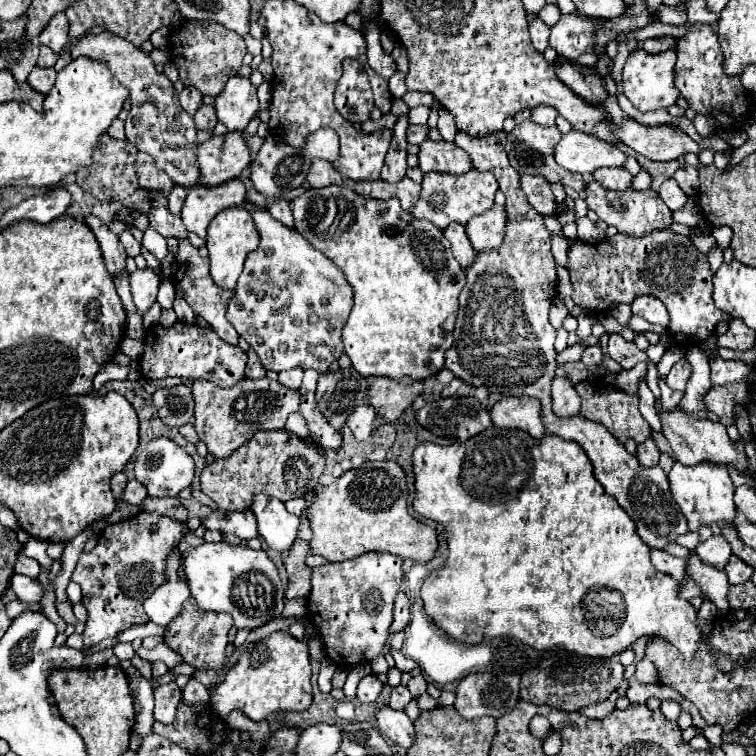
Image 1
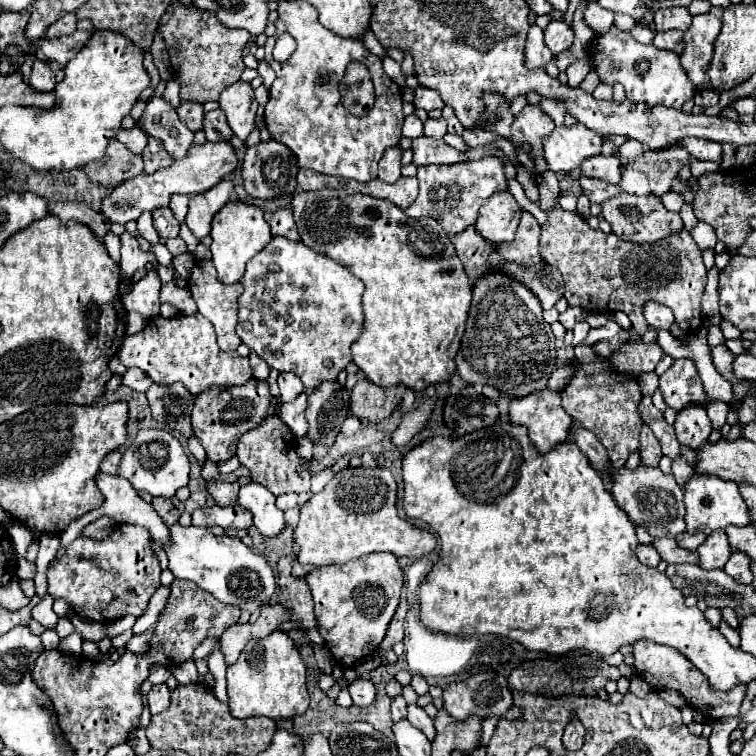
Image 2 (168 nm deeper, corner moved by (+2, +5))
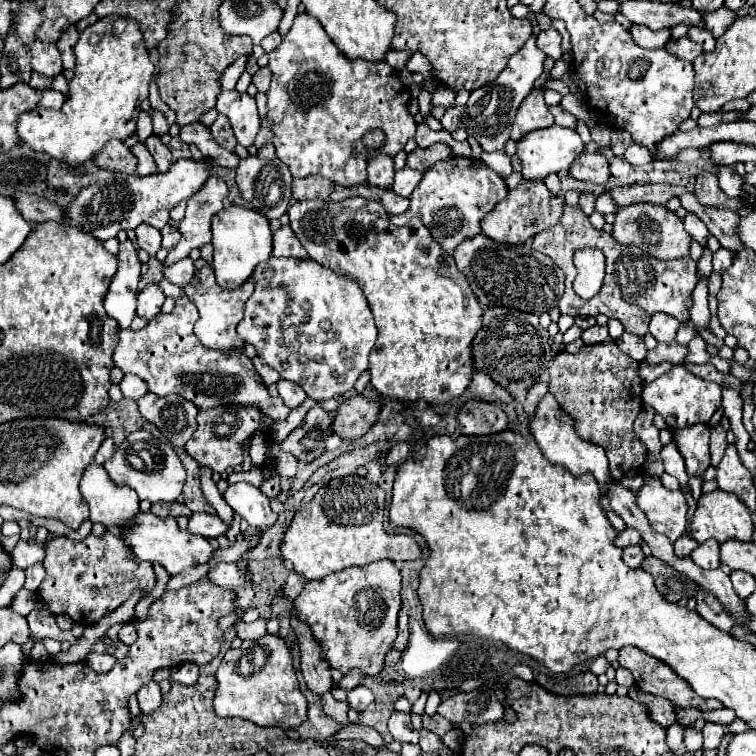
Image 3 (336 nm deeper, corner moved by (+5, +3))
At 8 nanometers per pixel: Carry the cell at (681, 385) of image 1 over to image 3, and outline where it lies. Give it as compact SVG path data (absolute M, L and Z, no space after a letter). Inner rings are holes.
M675 364L667 374L645 386L643 404L651 406L657 414L661 414L671 428L683 428L697 422L707 424L715 410L721 406L721 386L697 378L683 364Z

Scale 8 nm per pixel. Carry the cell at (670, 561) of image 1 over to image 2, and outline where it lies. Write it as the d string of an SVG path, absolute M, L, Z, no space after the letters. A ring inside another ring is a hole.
M638 544L636 556L638 556L638 560L640 560L642 564L646 564L646 566L650 566L650 568L656 568L656 566L660 564L660 554L658 554L652 546L648 546L648 544Z

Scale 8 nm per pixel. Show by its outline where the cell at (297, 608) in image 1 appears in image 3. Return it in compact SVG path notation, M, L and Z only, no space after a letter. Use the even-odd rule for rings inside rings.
M237 618L237 622L233 624L233 628L235 628L235 632L237 632L237 636L241 638L241 640L259 640L261 636L265 636L267 632L265 632L265 618L257 618L255 622L251 622L251 624L247 624L247 622L243 622L241 618Z

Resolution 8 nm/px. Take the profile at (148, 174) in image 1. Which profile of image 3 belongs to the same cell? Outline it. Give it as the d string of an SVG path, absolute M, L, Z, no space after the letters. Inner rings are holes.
M151 134L147 138L145 146L149 148L149 152L151 152L151 156L153 156L155 164L157 164L157 170L159 172L167 172L169 166L171 166L171 152L169 152L169 148L155 134Z

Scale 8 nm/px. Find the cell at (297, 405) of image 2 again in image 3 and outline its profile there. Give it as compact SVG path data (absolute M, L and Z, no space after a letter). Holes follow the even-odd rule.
M183 296L175 302L173 312L169 314L157 314L153 320L147 322L143 330L121 330L119 344L113 352L113 362L117 368L121 368L125 374L137 374L149 384L149 392L157 396L167 394L179 394L195 406L207 410L213 406L219 406L223 402L235 402L235 404L251 404L261 410L273 420L285 420L291 412L289 406L277 396L271 398L267 394L265 384L261 382L259 374L253 368L253 362L243 354L243 350L213 350L199 342L193 328L199 314L195 304Z

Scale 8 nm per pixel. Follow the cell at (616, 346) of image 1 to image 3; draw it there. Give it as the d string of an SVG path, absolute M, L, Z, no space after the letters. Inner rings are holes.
M659 342L653 350L647 352L645 356L645 364L661 364L661 362L671 362L671 364L681 364L683 358L687 354L687 346L679 346L675 342L663 344Z

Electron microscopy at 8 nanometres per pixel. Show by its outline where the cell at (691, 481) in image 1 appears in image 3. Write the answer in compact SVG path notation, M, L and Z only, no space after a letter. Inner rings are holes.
M723 490L701 494L689 522L689 534L697 542L705 542L709 538L715 538L717 542L725 542L727 538L751 540L753 532L755 526L747 506L743 506L735 494L727 494Z

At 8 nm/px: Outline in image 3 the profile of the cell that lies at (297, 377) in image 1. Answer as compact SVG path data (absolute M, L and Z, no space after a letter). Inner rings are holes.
M279 380L279 382L277 382L277 388L279 388L279 396L283 398L283 402L285 402L289 408L299 406L299 404L307 398L307 394L305 394L305 392L299 388L299 384L295 384L295 382Z

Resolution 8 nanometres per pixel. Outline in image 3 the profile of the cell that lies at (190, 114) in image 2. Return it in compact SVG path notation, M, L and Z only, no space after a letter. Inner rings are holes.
M193 122L187 126L181 126L181 134L179 138L185 144L195 144L205 158L211 158L217 166L227 166L227 168L235 168L239 164L239 156L235 152L223 150L219 144L213 142L211 132L205 124L201 122Z

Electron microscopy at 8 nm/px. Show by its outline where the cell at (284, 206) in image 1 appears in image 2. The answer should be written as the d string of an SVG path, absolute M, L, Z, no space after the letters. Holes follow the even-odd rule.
M288 208L276 210L270 218L270 226L272 226L272 236L284 236L288 240L300 240L294 218L292 218L292 210L288 210Z

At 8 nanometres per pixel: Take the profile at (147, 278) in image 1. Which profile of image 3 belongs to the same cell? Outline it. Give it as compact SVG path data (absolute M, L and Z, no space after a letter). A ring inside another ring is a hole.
M147 284L137 296L137 316L151 320L155 314L161 312L163 300L165 300L163 290L157 284Z

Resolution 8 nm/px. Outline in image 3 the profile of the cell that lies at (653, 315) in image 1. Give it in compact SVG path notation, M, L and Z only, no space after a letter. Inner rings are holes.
M655 312L649 322L649 332L655 336L657 342L671 342L675 338L675 332L679 326L681 324L677 318L673 318L665 312Z

